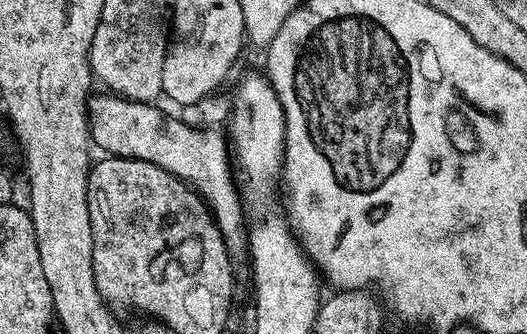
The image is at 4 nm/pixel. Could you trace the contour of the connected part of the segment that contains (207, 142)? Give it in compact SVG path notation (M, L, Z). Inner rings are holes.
M96 96L88 98L88 126L91 132L91 143L101 148L101 153L108 156L121 156L127 160L145 160L172 176L176 176L185 184L191 186L208 205L212 219L220 227L224 236L224 245L229 253L244 252L246 248L246 211L240 205L240 196L236 193L234 177L234 164L230 159L230 144L223 131L215 127L192 127L186 125L179 118L171 120L163 116L152 104L139 104L136 100L123 100L120 96Z

